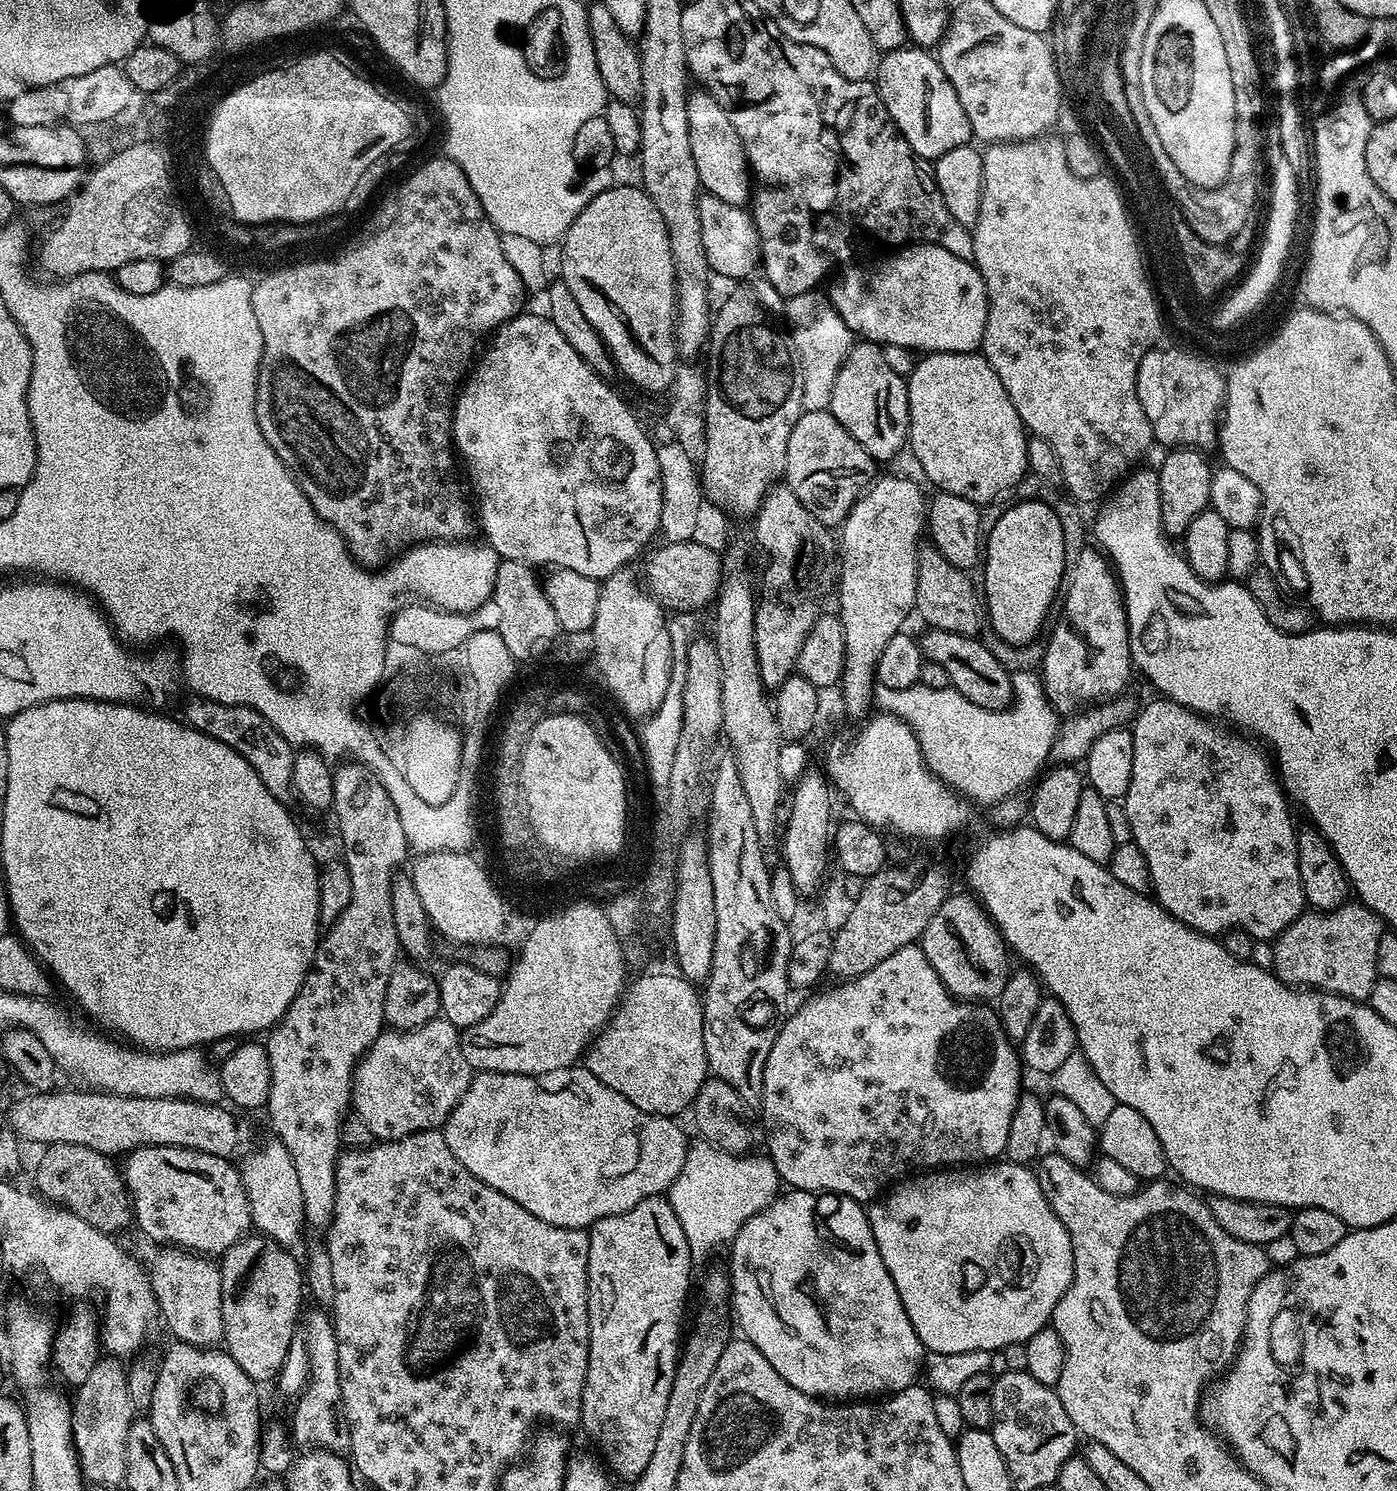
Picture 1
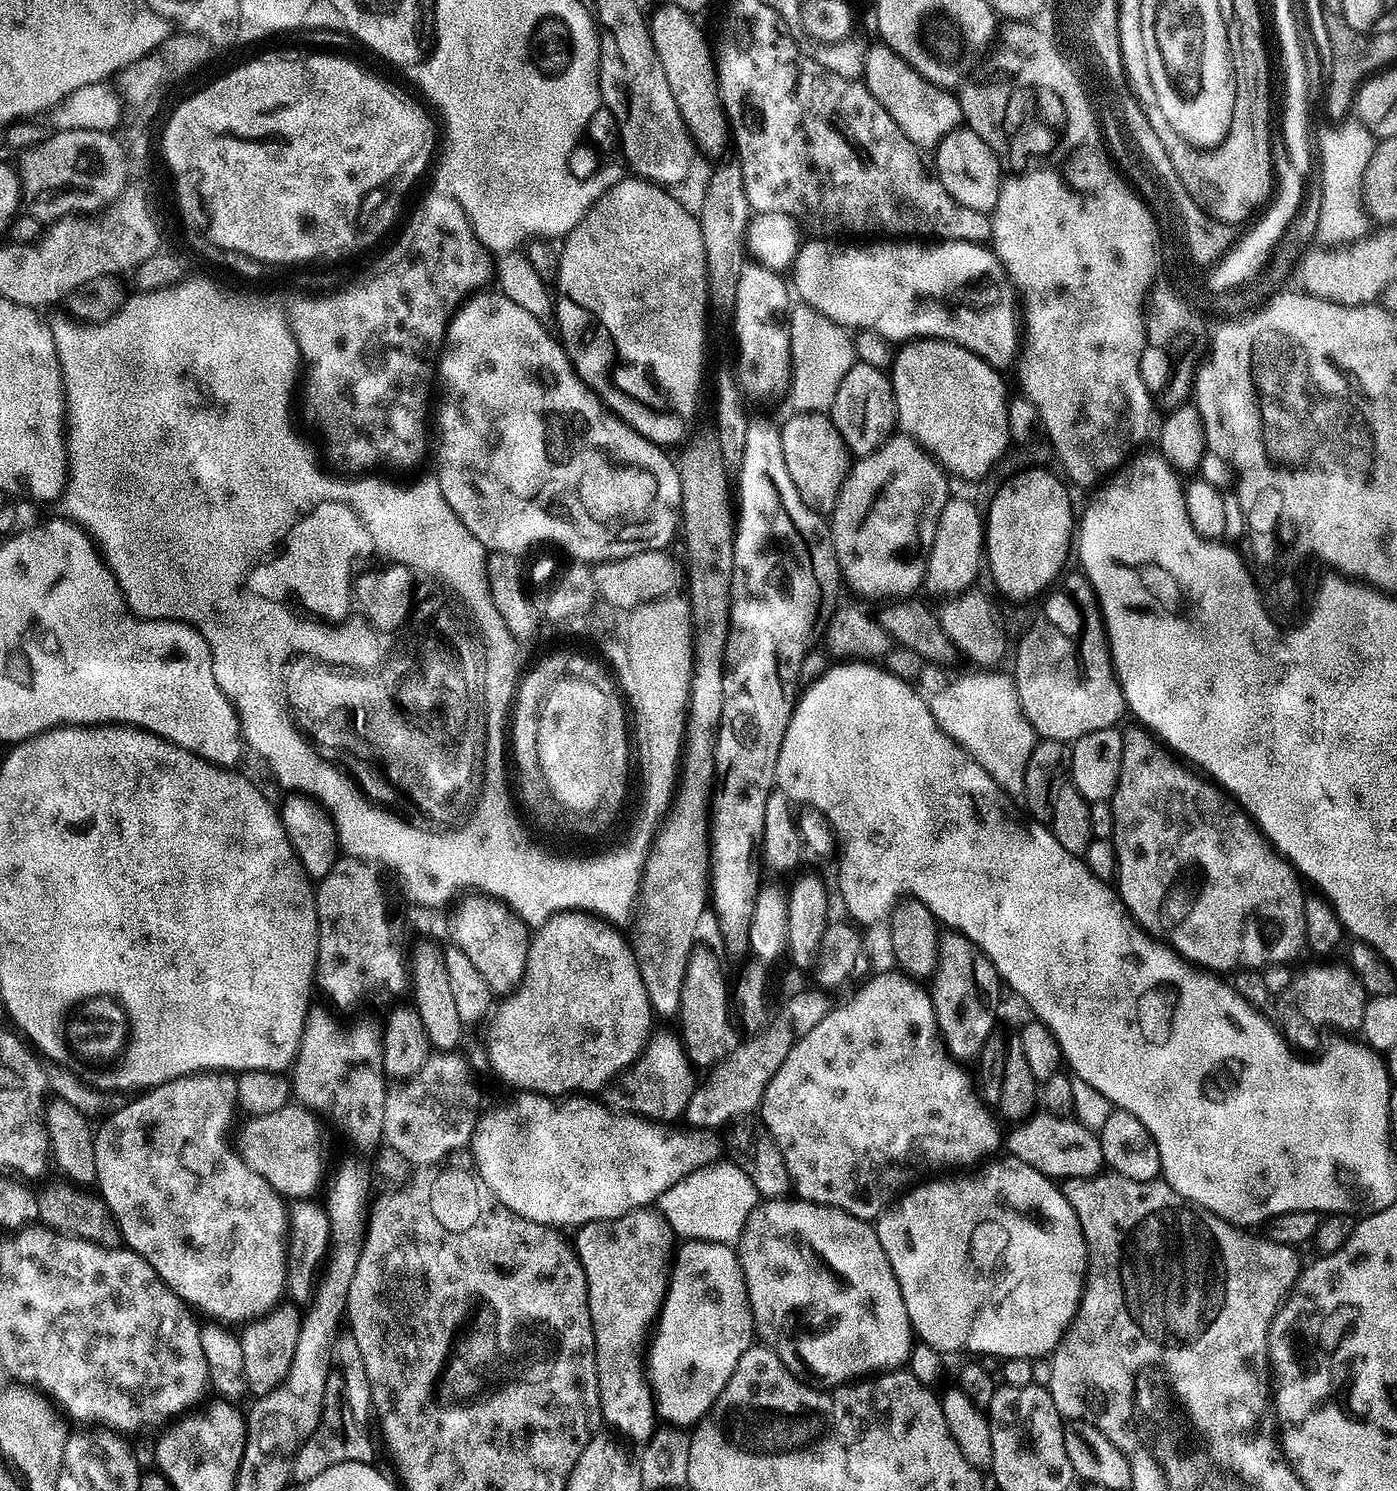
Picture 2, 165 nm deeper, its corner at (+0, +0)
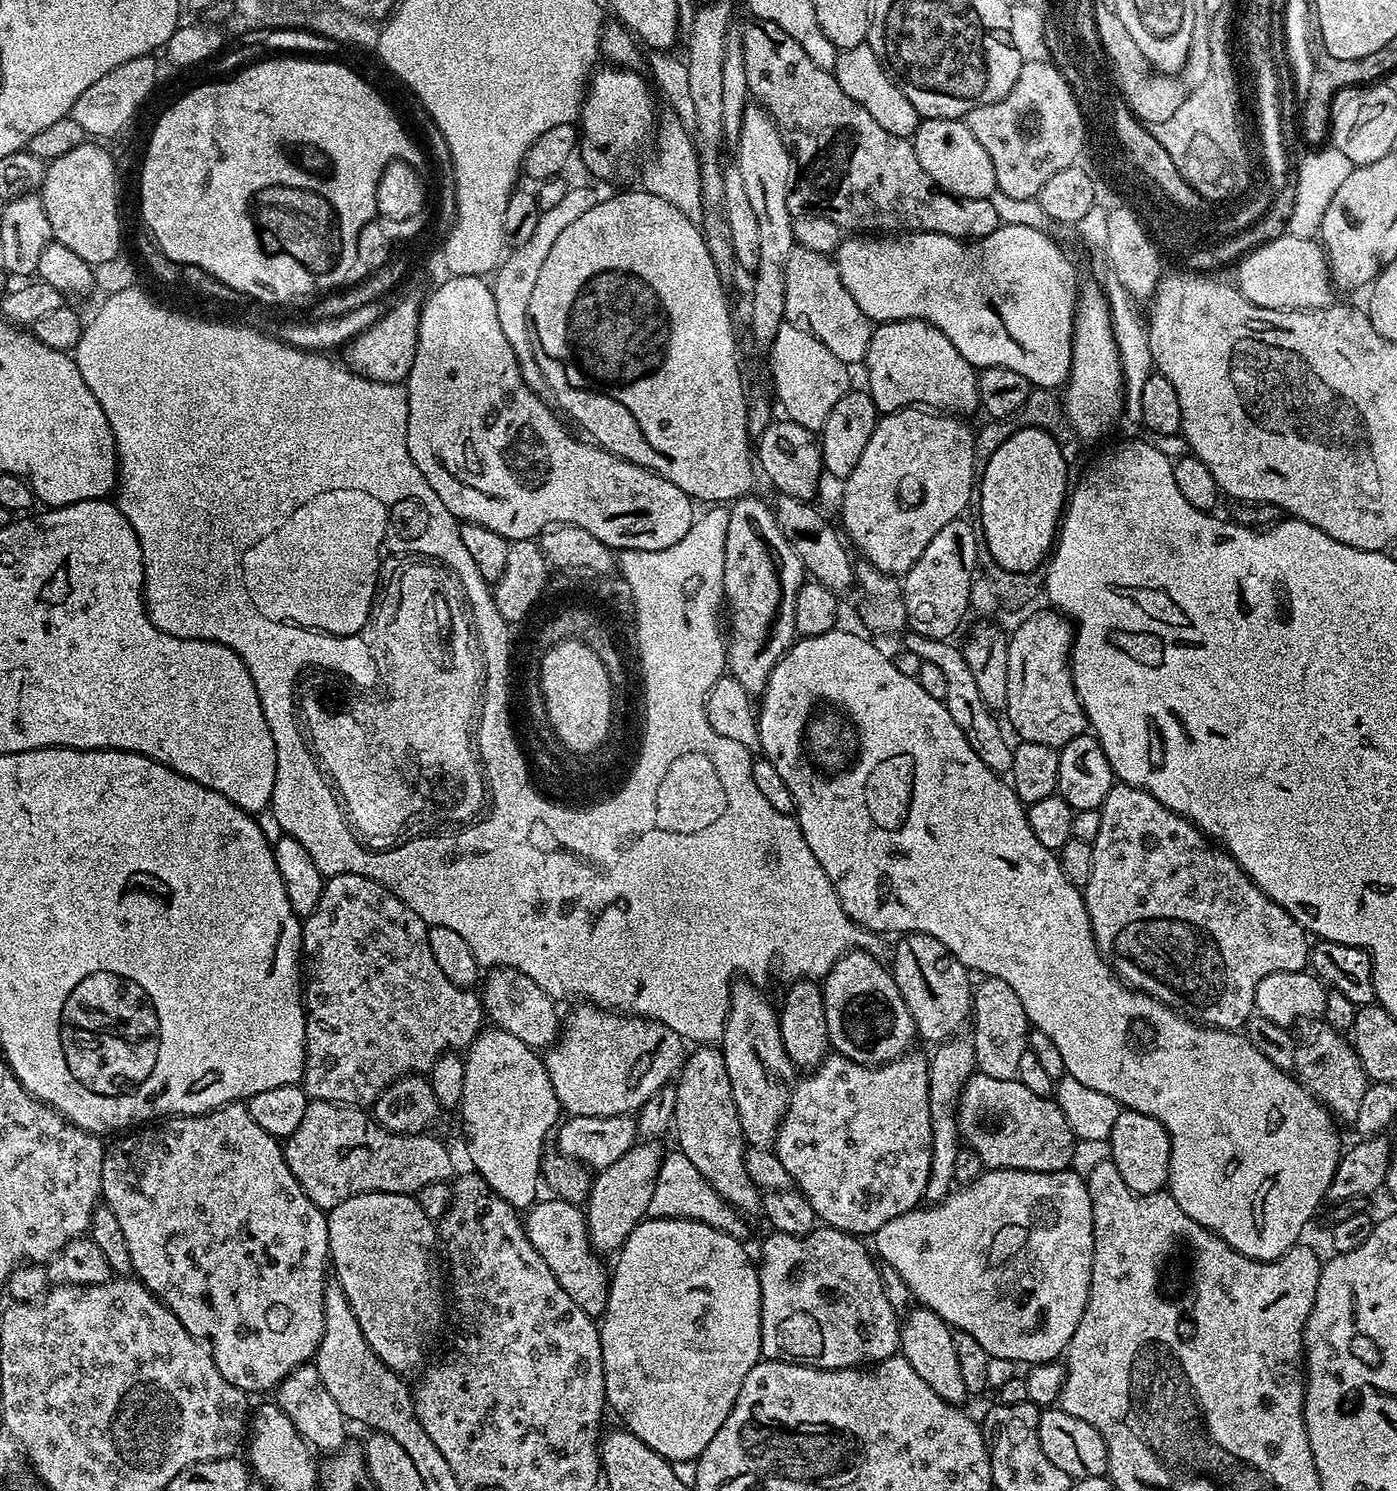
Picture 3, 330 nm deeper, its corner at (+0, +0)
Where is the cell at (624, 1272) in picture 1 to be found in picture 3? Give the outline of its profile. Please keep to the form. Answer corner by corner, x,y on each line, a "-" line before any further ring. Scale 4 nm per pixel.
541,1199
527,1209
523,1217
526,1234
534,1250
542,1254
542,1262
546,1262
554,1278
558,1278
562,1290
566,1290
566,1294
574,1298
576,1305
586,1315
599,1318
604,1315
604,1307
608,1301
609,1269
604,1269
603,1262
599,1260
601,1257
594,1251
589,1240
585,1213
571,1200
551,1199

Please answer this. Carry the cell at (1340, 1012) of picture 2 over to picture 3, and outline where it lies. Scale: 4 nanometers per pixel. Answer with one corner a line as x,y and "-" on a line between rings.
1313,1018
1299,1025
1299,1039
1302,1042
1302,1052
1308,1055
1312,1064
1297,1063
1294,1072
1301,1084
1307,1088
1311,1096
1316,1097
1341,1125
1355,1125
1358,1118
1358,1106
1362,1106
1362,1097
1369,1086
1366,1070
1360,1065
1360,1059
1355,1048
1341,1033
1334,1031
1323,1019

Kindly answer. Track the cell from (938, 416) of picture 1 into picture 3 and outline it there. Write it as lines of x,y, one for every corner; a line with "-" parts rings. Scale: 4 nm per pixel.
885,320
872,330
863,367
868,368
866,391
877,413
899,412
901,408
923,406
944,414
964,414
980,408
977,369
932,324
924,320

